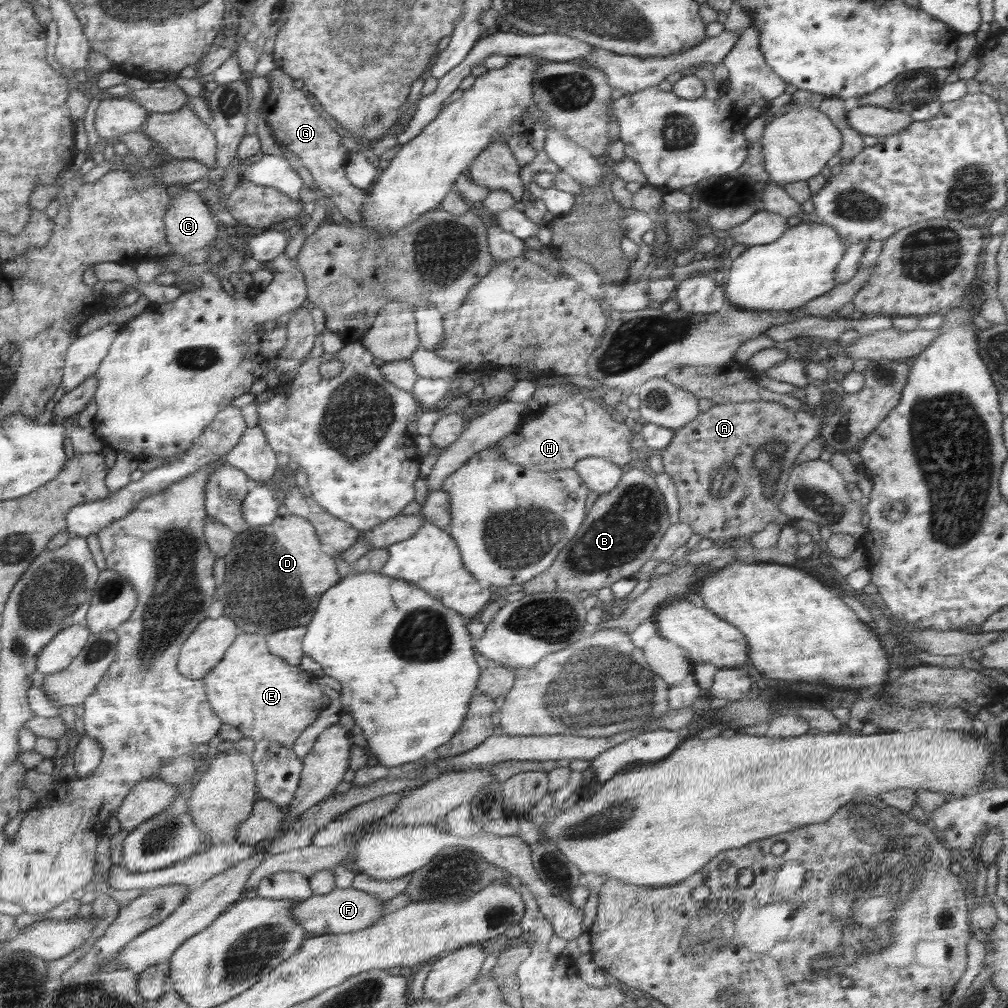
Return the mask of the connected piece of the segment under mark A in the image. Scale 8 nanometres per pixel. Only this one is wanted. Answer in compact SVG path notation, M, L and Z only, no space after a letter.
M748 401L721 405L715 404L710 410L702 411L695 421L688 423L683 428L678 428L675 432L674 440L671 441L671 444L666 449L661 449L660 453L664 470L671 476L676 488L677 498L679 499L679 522L688 524L693 534L701 534L703 538L710 538L710 540L715 541L718 547L722 548L735 548L736 546L750 543L752 536L757 532L762 532L770 522L777 524L780 529L787 525L792 525L793 520L779 509L779 504L784 494L786 494L787 480L795 464L796 457L808 442L818 438L822 430L817 414L818 412L808 413L805 408L800 411L794 411L791 407L786 407L780 402Z

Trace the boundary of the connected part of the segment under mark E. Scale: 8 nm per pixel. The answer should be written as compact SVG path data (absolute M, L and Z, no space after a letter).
M240 634L242 636L235 639L223 660L202 680L208 682L207 698L212 698L215 713L223 719L224 724L234 725L244 738L251 738L255 743L263 739L272 740L292 750L296 742L308 734L308 726L312 726L312 722L320 722L320 714L324 714L324 710L332 710L330 698L322 692L324 682L320 682L321 674L300 669L279 655L268 652L264 635Z

